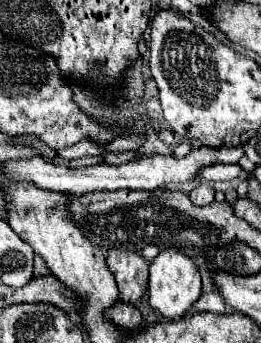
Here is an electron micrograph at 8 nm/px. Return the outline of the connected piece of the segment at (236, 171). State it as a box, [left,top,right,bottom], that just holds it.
[198,164,240,182]

